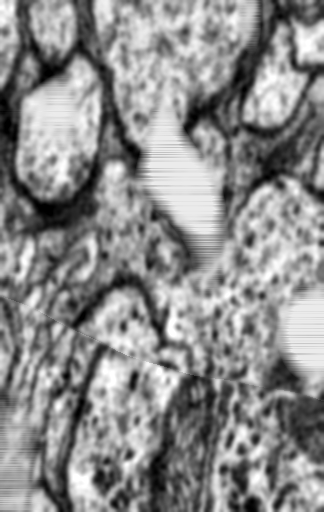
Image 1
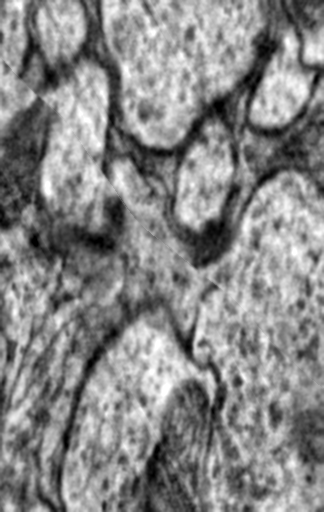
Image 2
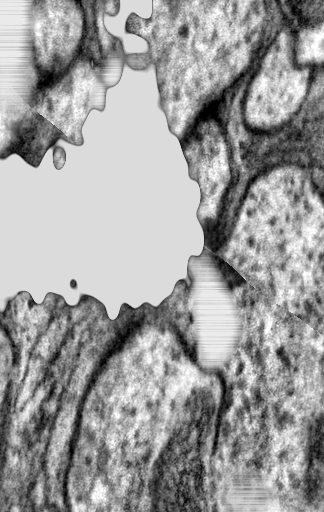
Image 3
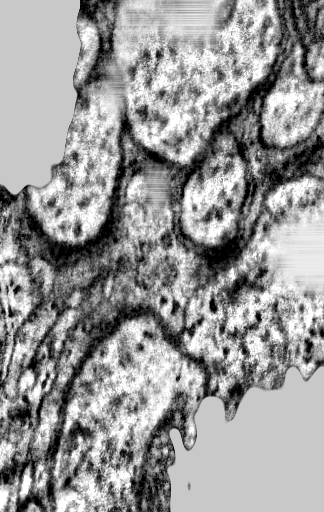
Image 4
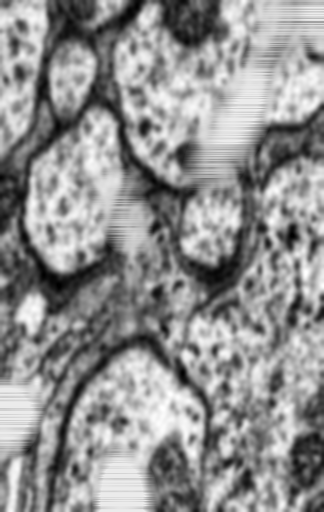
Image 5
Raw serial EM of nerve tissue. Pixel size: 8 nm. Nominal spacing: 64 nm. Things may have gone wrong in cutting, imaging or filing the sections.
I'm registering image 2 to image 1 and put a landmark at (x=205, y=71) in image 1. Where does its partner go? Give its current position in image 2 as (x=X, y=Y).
(x=212, y=67)

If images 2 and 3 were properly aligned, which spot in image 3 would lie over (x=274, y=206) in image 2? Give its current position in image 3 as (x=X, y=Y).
(x=269, y=203)

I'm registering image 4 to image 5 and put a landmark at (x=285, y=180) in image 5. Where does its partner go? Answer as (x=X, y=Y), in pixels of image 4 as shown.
(x=284, y=200)

